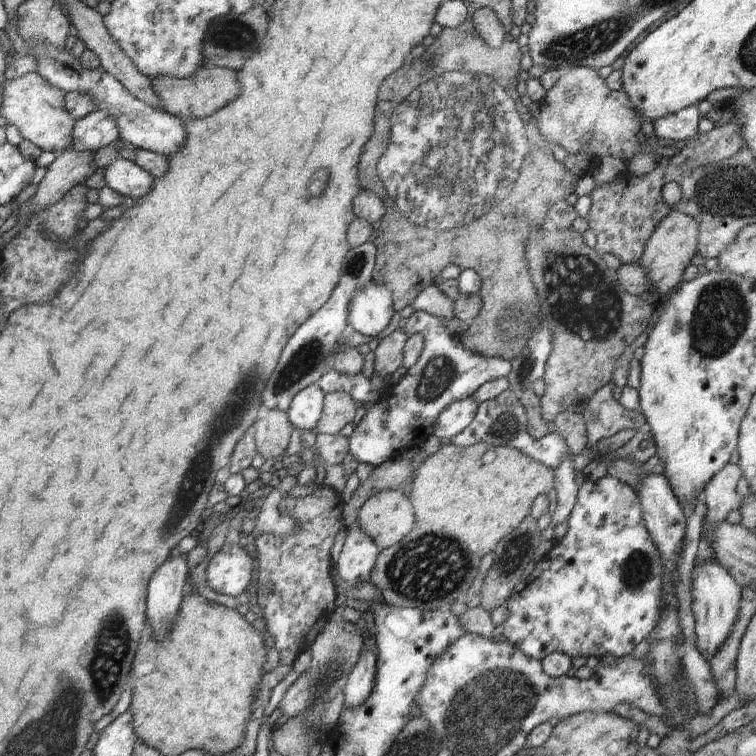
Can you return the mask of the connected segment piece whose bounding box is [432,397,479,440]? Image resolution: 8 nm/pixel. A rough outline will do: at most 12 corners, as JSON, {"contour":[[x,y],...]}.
{"contour":[[474,397],[449,404],[432,424],[442,440],[474,420]]}

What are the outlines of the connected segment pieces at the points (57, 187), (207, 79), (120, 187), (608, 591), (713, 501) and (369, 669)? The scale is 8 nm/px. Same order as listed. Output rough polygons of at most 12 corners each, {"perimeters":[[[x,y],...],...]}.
{"perimeters":[[[58,153],[37,184],[33,213],[96,171],[95,153]],[[236,72],[148,78],[164,110],[188,122],[240,96]],[[118,158],[106,167],[108,187],[139,199],[154,177],[134,161]],[[585,480],[503,635],[628,657],[664,604],[639,494]],[[728,463],[704,487],[707,512],[701,530],[726,521],[741,507],[742,475]],[[362,647],[346,674],[344,706],[370,696],[377,656]]]}

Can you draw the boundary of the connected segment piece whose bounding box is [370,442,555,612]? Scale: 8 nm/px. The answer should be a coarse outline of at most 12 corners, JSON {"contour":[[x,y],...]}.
{"contour":[[441,446],[414,528],[379,551],[389,605],[450,611],[554,487],[509,446]]}

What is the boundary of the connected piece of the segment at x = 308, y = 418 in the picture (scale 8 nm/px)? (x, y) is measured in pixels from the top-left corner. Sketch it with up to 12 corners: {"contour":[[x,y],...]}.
{"contour":[[311,384],[293,396],[287,415],[293,426],[315,429],[325,395]]}

